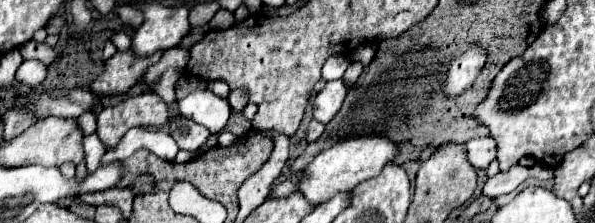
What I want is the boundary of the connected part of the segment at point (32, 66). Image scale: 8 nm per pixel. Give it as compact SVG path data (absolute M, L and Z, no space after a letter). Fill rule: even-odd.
M30 59L30 61L24 61L18 71L16 71L16 79L20 83L26 83L28 87L38 87L44 79L46 79L46 65L42 61L36 61L36 59Z

